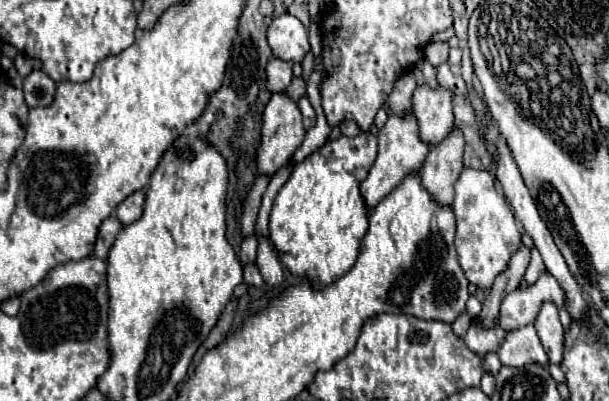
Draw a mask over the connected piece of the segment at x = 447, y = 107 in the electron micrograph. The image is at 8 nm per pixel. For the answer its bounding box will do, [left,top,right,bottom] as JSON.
[412,85,454,145]

